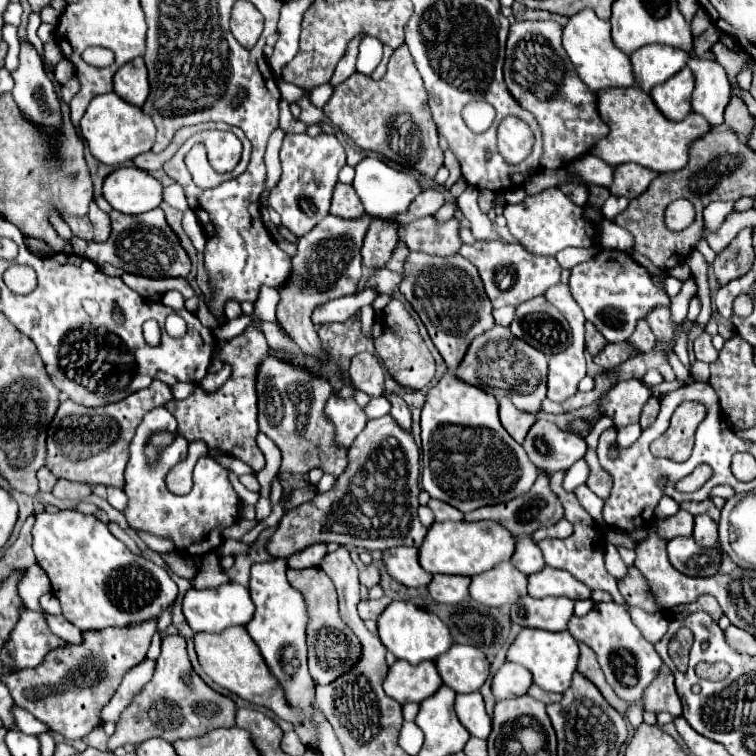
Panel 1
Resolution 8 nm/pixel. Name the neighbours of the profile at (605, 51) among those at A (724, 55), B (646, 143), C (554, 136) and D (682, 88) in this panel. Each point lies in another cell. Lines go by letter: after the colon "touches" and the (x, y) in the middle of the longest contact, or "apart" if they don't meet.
A: apart
B: touches (615, 87)
C: touches (573, 64)
D: apart

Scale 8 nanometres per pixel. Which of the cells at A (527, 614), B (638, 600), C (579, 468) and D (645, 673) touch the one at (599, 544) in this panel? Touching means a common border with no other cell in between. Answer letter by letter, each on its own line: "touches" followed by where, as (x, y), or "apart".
A: apart
B: touches (620, 592)
C: touches (562, 483)
D: touches (618, 602)

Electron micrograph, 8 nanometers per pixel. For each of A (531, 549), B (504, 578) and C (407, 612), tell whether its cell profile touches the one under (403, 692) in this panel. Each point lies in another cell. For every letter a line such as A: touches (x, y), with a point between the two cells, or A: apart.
A: apart
B: apart
C: touches (417, 663)

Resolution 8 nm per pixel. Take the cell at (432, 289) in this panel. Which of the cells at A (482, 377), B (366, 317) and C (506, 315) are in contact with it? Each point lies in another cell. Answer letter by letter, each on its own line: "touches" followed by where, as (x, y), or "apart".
A: touches (469, 345)
B: apart
C: touches (493, 316)

